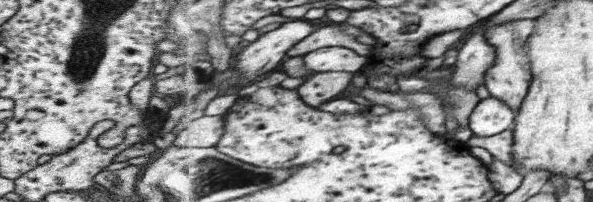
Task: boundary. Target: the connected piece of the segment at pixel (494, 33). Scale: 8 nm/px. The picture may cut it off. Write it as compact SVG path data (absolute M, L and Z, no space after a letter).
M524 19L505 22L502 25L490 25L487 28L487 41L496 47L497 59L495 65L487 70L484 85L490 95L508 103L508 106L516 112L523 105L533 81L531 55L527 43L531 41L537 24L539 24L538 19Z

